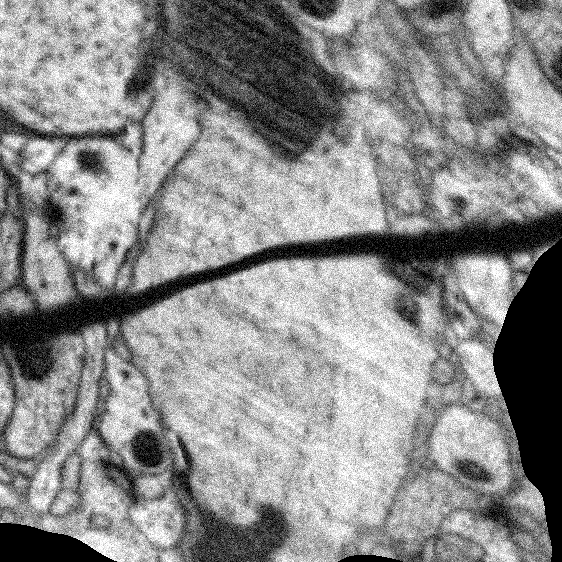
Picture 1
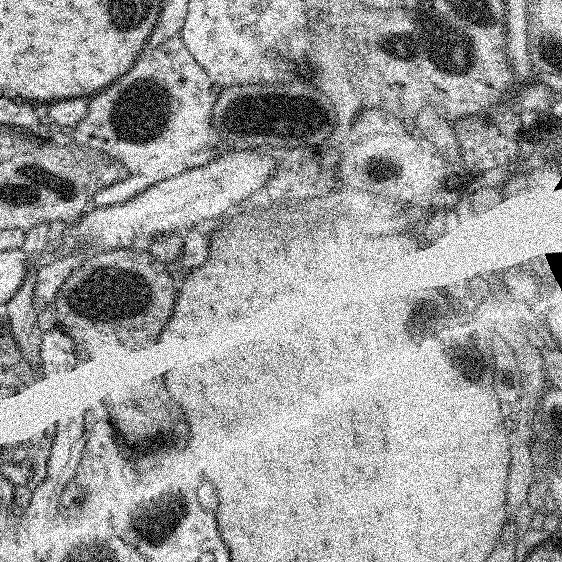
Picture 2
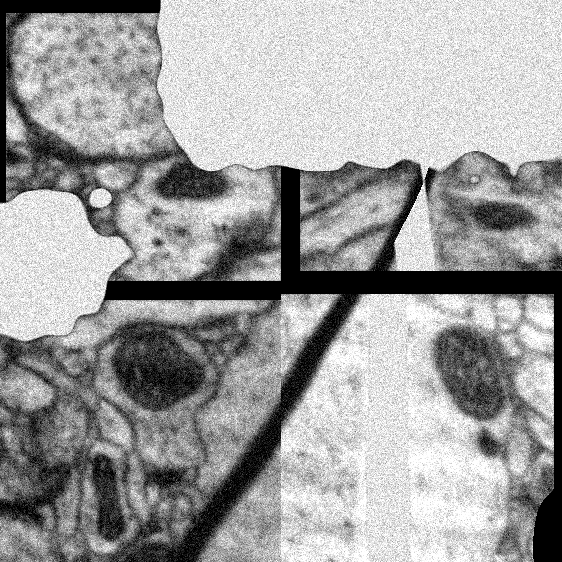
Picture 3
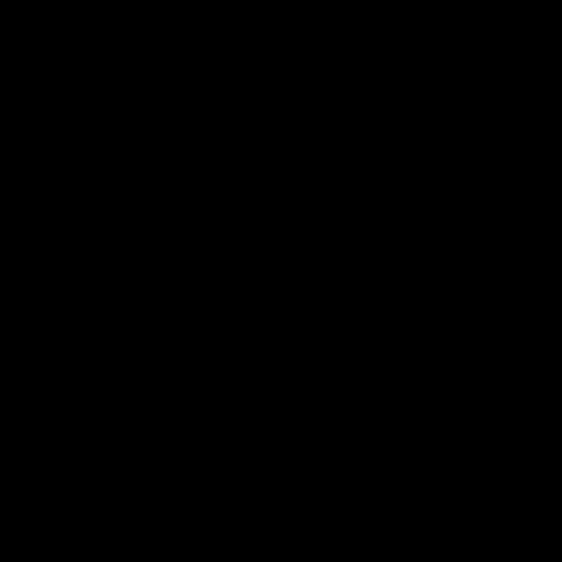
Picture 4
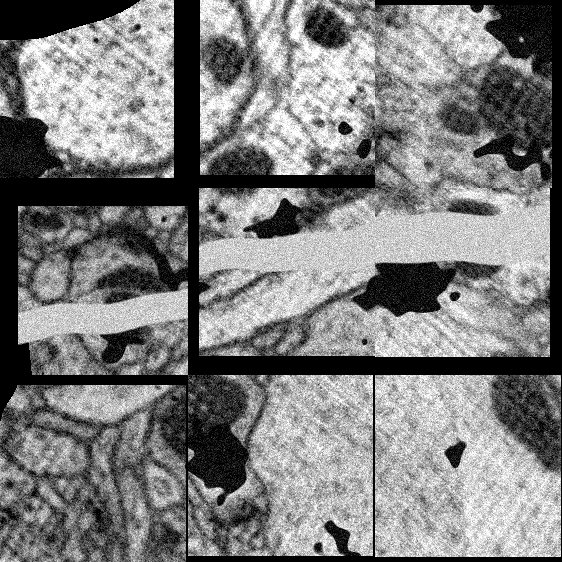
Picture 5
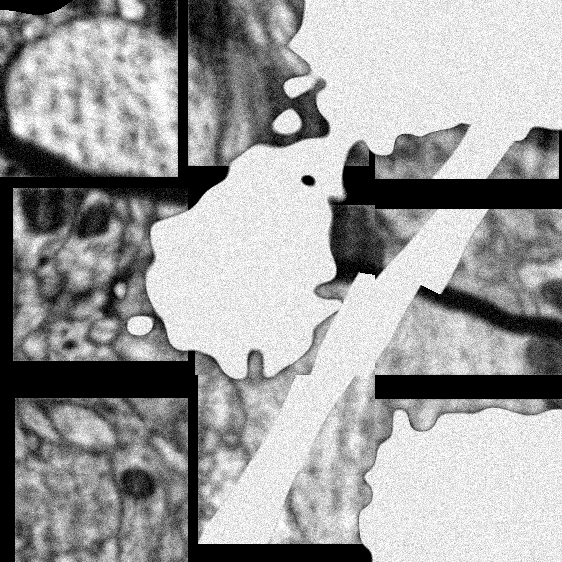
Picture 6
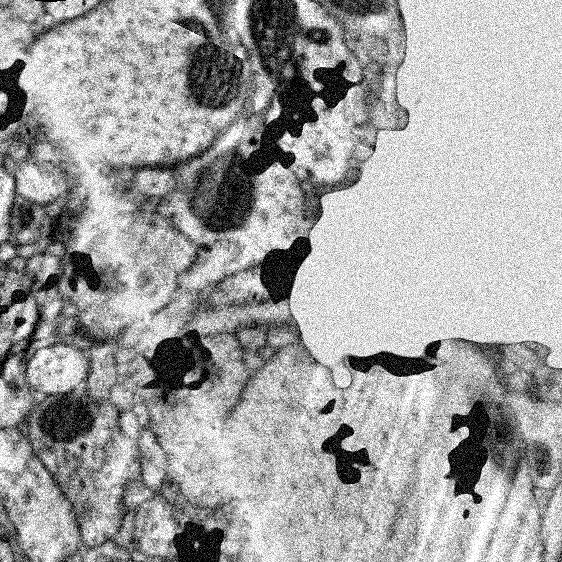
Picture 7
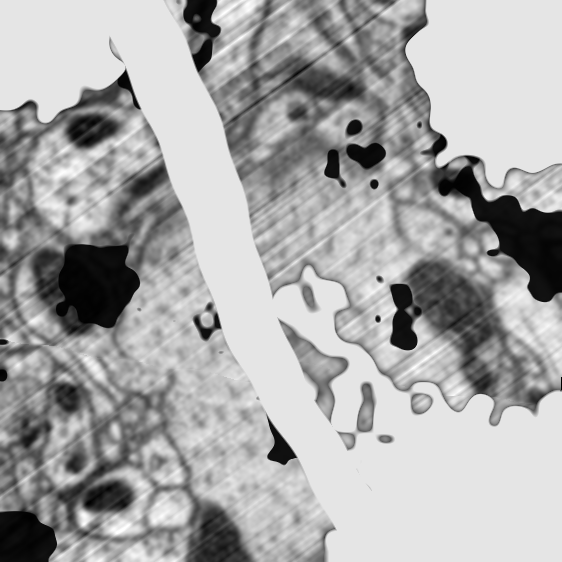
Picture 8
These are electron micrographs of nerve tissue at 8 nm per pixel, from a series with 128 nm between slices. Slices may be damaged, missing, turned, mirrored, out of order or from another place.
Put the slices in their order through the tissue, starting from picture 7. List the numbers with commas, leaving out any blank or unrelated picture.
7, 2, 5, 3, 8, 6, 1

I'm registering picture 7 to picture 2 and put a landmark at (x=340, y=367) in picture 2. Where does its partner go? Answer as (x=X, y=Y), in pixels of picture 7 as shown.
(x=391, y=424)

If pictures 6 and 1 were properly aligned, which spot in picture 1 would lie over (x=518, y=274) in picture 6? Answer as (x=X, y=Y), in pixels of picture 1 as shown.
(x=407, y=174)

